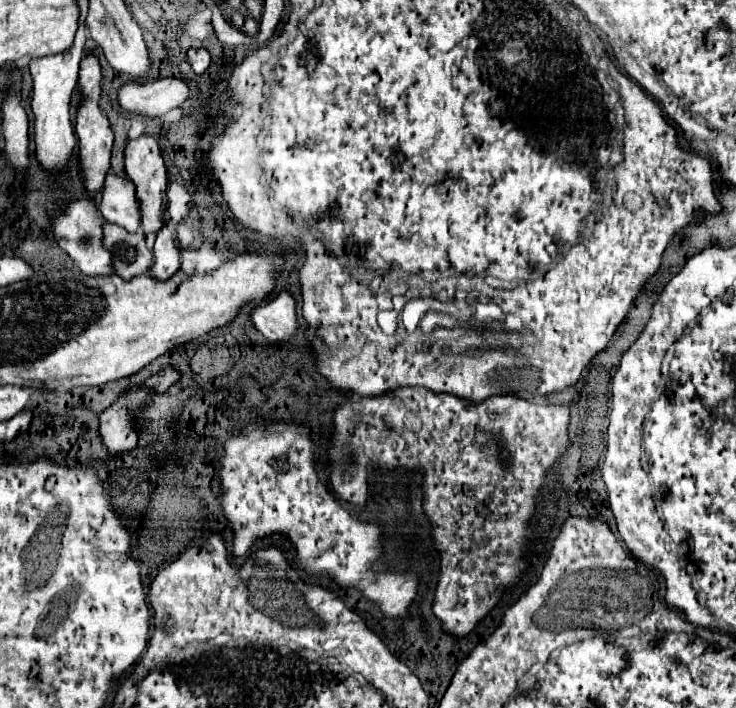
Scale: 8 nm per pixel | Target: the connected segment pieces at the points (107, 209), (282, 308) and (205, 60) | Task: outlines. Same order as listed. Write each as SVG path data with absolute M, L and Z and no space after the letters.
M107 175L101 199L101 215L107 223L119 225L129 233L141 231L141 207L131 181L119 175Z
M287 291L271 297L269 301L265 301L265 305L257 307L251 313L251 319L255 323L255 329L277 345L291 343L299 329L297 305L291 293Z
M201 47L201 49L189 49L187 57L191 59L191 67L193 67L193 71L195 71L197 75L205 73L207 67L211 65L211 55L209 55L209 51L203 49L203 47Z

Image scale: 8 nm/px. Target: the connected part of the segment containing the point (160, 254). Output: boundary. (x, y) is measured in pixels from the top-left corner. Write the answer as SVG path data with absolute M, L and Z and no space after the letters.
M163 225L159 229L159 235L157 235L157 241L155 241L155 247L153 247L153 255L155 255L155 263L149 271L153 277L163 281L163 279L171 279L179 271L181 249L175 243L175 237L169 231L167 225Z

